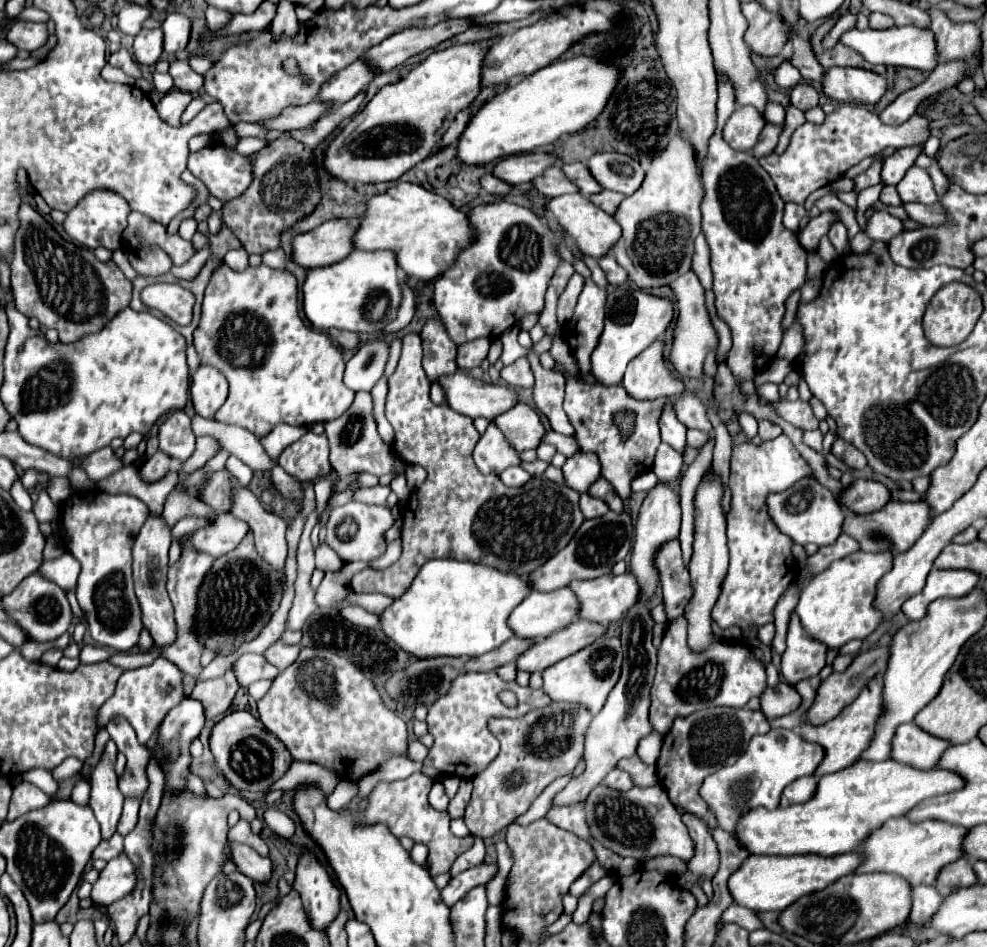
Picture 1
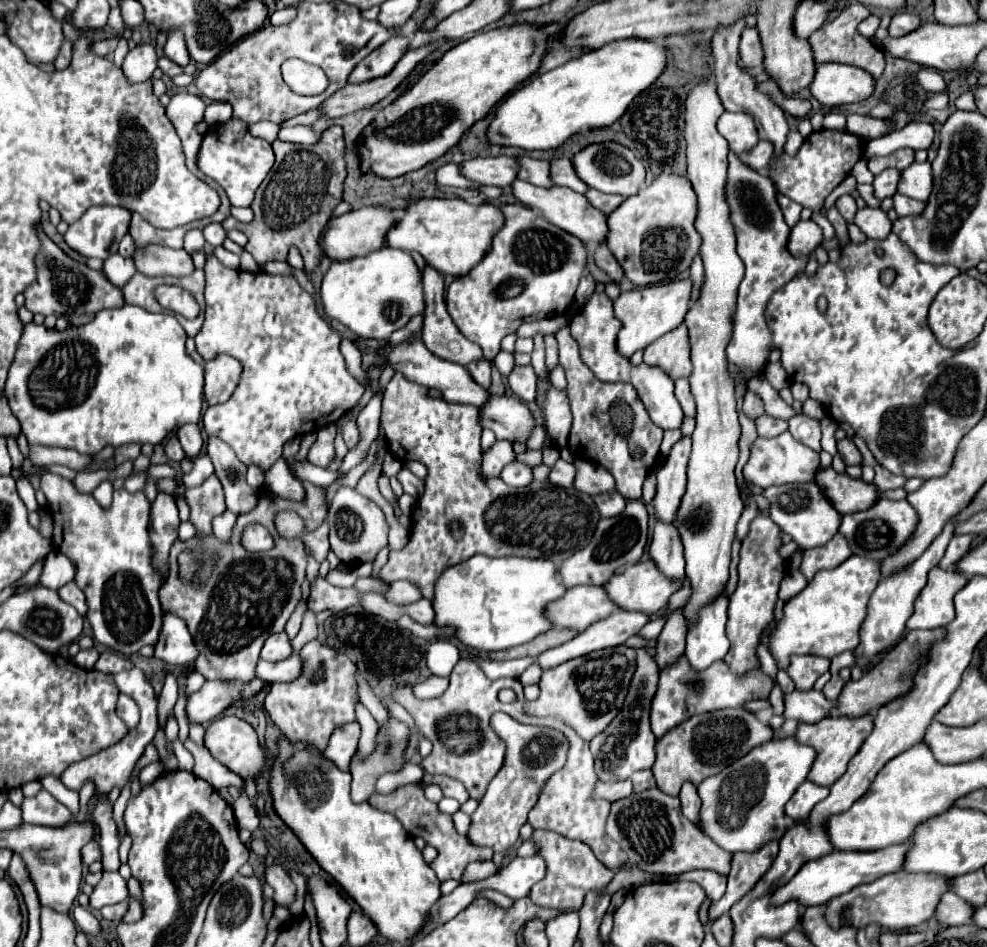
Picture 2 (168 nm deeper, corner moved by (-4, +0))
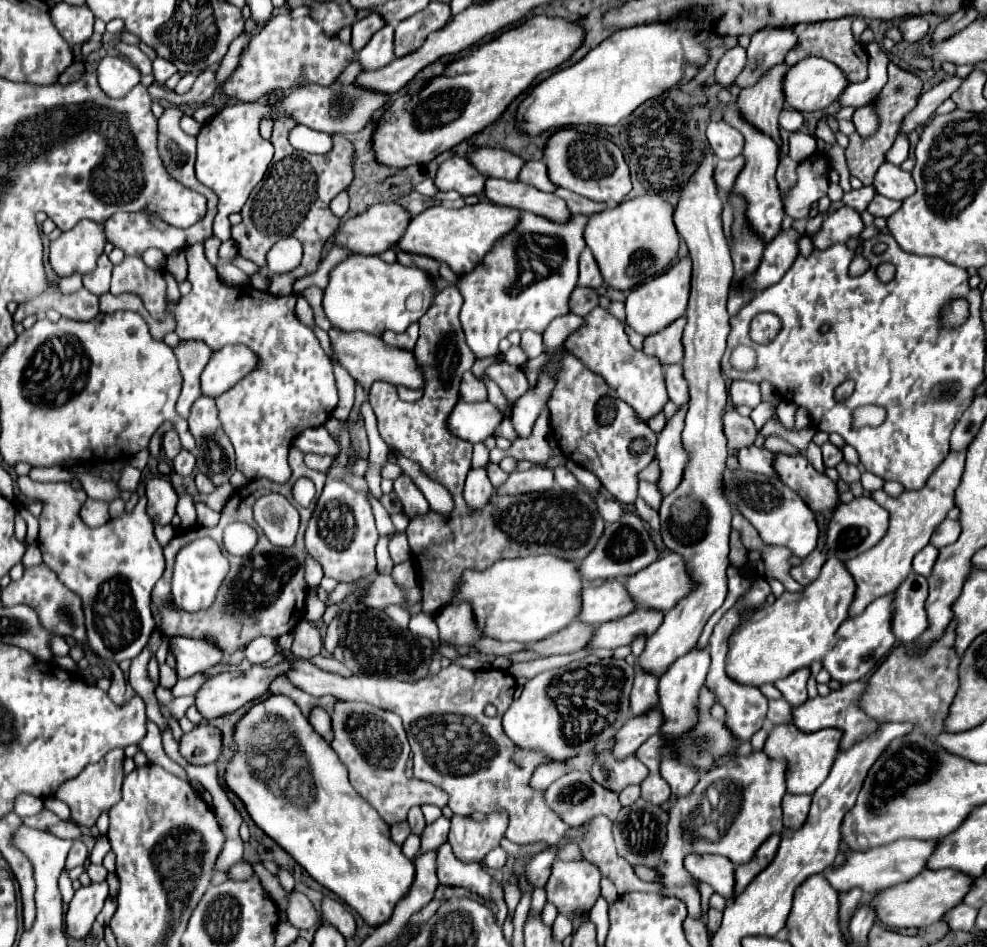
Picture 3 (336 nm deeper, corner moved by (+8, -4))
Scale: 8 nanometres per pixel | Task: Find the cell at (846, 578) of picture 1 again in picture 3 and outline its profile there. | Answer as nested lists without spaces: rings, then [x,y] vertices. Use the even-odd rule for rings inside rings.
[[[830,556],[822,566],[818,580],[810,582],[802,592],[784,592],[774,604],[754,610],[730,636],[730,652],[726,672],[742,684],[762,686],[786,678],[798,668],[820,662],[834,648],[834,632],[848,618],[850,602],[854,600],[856,584],[846,566]]]

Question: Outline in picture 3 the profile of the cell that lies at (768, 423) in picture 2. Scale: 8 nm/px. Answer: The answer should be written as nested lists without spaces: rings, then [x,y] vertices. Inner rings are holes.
[[[726,410],[724,414],[724,434],[728,438],[730,450],[740,450],[744,446],[752,446],[758,430],[752,422],[752,418],[740,416],[736,410]]]

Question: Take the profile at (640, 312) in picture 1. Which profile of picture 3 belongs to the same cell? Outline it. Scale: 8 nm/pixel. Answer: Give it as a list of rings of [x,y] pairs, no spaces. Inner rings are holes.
[[[684,258],[676,266],[672,266],[666,274],[642,284],[640,288],[634,288],[626,298],[626,324],[638,334],[650,336],[654,332],[662,332],[662,328],[668,328],[676,318],[680,318],[686,312],[688,304],[690,266],[692,266],[690,260]]]

